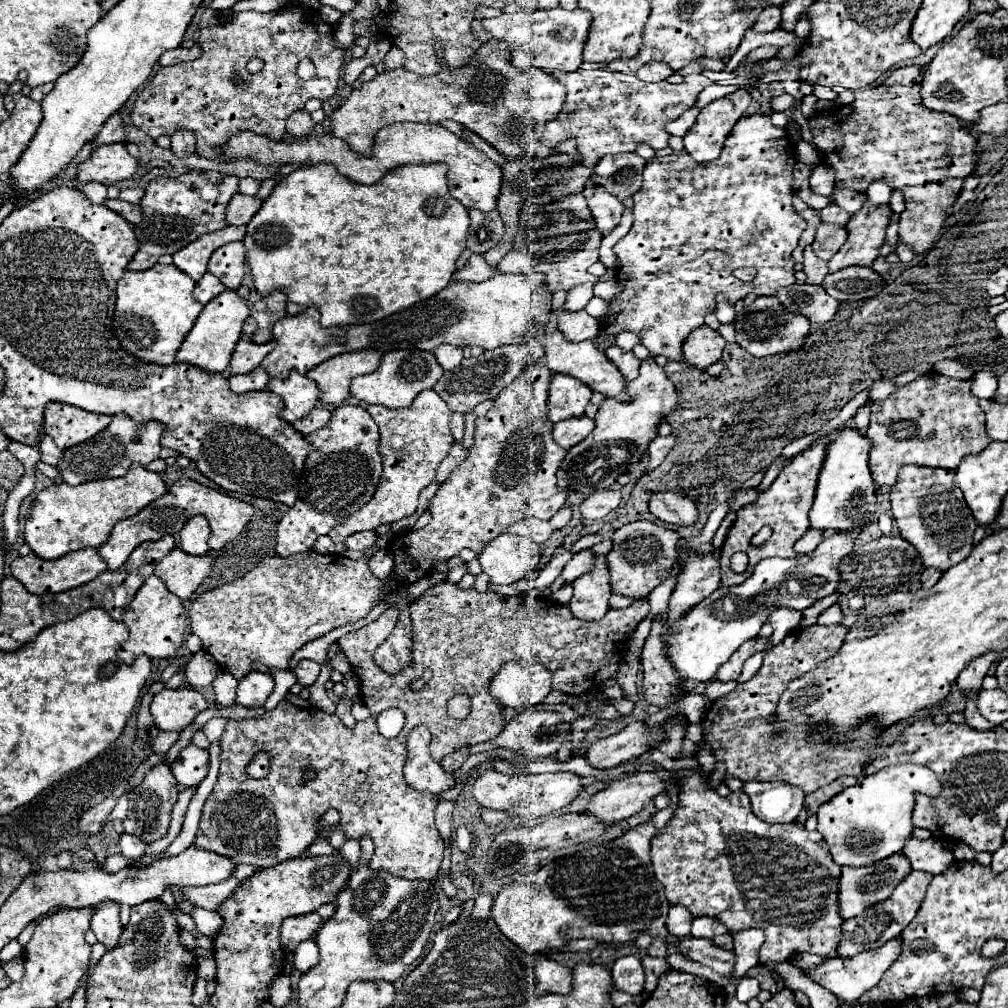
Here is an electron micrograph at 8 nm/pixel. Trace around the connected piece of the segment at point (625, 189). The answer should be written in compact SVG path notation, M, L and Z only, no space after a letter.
M621 152L609 154L599 160L595 166L595 182L607 188L613 196L621 200L633 196L641 188L641 174L647 160L637 156L635 152Z

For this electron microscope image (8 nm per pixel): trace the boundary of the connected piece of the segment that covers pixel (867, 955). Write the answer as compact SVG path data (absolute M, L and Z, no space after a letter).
M901 938L889 940L889 944L883 944L877 950L867 950L867 952L861 952L861 954L851 956L851 958L841 958L841 956L825 958L823 964L809 968L805 974L809 974L811 978L817 978L817 984L827 988L837 998L857 1000L857 996L863 996L867 990L879 983L885 970L889 968L889 964L893 964L893 960L897 960L899 952L901 952Z

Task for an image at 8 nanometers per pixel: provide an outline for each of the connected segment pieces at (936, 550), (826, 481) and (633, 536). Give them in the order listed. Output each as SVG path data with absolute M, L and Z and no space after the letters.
M903 466L889 494L891 512L901 536L917 548L927 568L933 566L943 572L967 558L973 548L973 532L977 528L977 522L973 520L961 490L953 484L953 478L955 472L945 468Z
M843 428L837 432L837 438L827 448L827 458L821 468L817 496L813 508L809 512L811 528L815 530L837 530L837 532L861 532L867 524L871 524L871 514L877 510L877 494L875 482L871 478L867 466L869 454L869 438L861 436L857 428Z
M639 520L619 528L613 534L613 542L615 542L613 550L607 554L611 588L613 592L635 598L635 600L647 598L649 592L669 576L677 560L679 534L661 524L653 524L649 520Z

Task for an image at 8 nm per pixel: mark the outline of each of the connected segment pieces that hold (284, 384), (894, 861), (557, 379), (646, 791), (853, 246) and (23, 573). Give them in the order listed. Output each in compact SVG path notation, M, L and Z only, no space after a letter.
M289 372L285 380L271 378L267 390L283 400L283 410L279 412L279 416L285 422L299 420L301 416L309 414L311 408L315 408L315 404L319 402L317 384L311 384L311 380L299 372Z
M891 856L889 860L865 866L865 868L849 868L845 866L839 878L839 892L837 892L837 902L839 902L839 912L843 920L855 918L859 916L865 908L885 900L891 896L891 892L895 890L895 886L911 872L911 864L909 860L905 860L905 856Z
M555 374L549 386L549 400L547 400L549 420L555 424L559 420L583 416L591 400L591 394L593 392L581 380L575 380L565 374Z
M637 772L625 778L615 780L605 790L597 792L589 804L585 814L595 816L601 824L617 824L645 808L657 794L667 788L663 780L655 772Z
M863 204L847 222L847 242L829 260L829 272L837 272L847 266L871 266L885 242L891 212L889 204Z
M83 548L83 550L75 550L69 552L61 558L55 560L41 560L37 558L33 552L27 556L21 556L17 560L11 562L11 574L31 592L31 594L57 594L63 590L71 590L75 586L81 586L93 578L97 578L105 568L107 562L99 556L99 552L95 548Z

